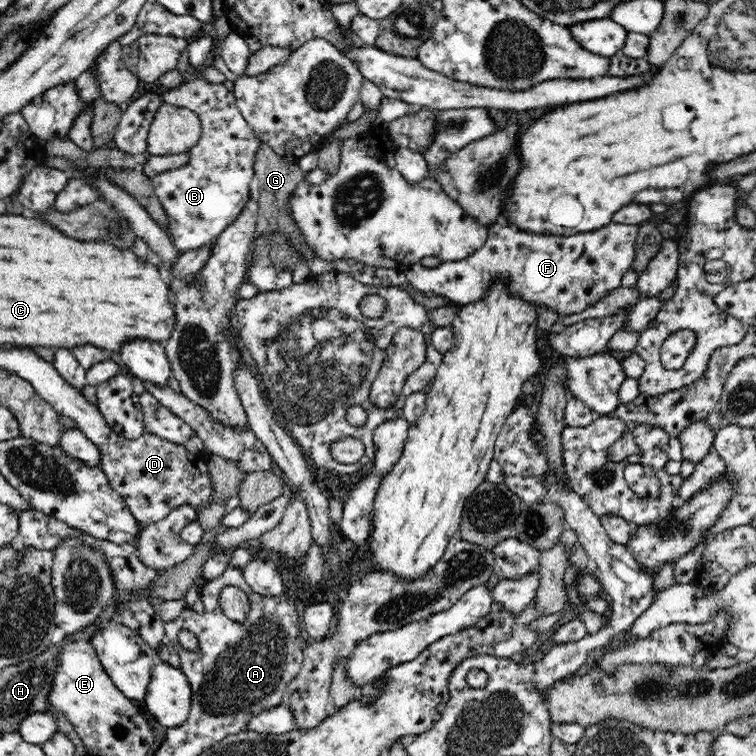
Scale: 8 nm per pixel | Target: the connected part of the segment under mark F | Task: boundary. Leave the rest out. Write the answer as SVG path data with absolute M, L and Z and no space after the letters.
M612 221L593 232L544 236L498 222L489 228L487 242L474 255L457 262L444 262L438 268L415 263L404 273L408 284L420 292L445 296L454 306L480 300L490 284L499 278L510 294L530 304L551 308L560 316L574 315L620 287L624 274L633 268L638 232L638 225Z

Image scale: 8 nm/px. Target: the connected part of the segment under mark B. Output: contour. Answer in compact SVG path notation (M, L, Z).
M200 77L168 89L159 97L162 103L195 112L201 120L201 137L188 150L188 164L151 177L153 192L168 217L167 235L174 249L184 253L209 246L240 216L250 200L254 158L261 140L238 110L233 91L223 83L210 83Z

